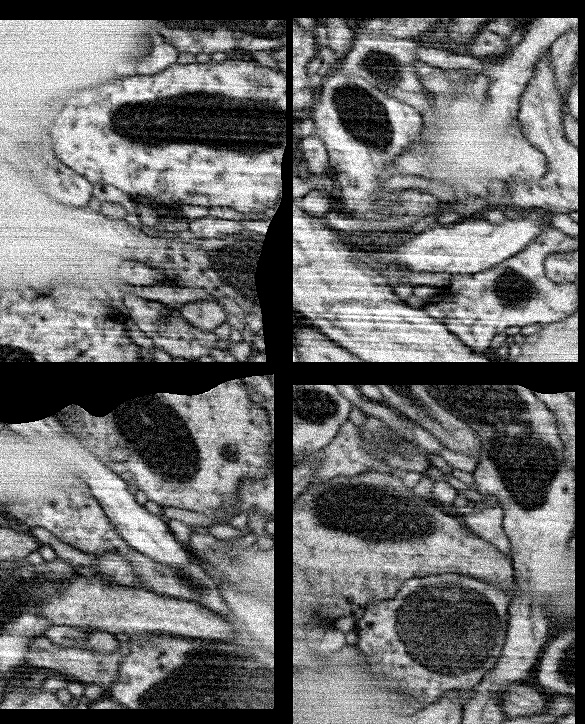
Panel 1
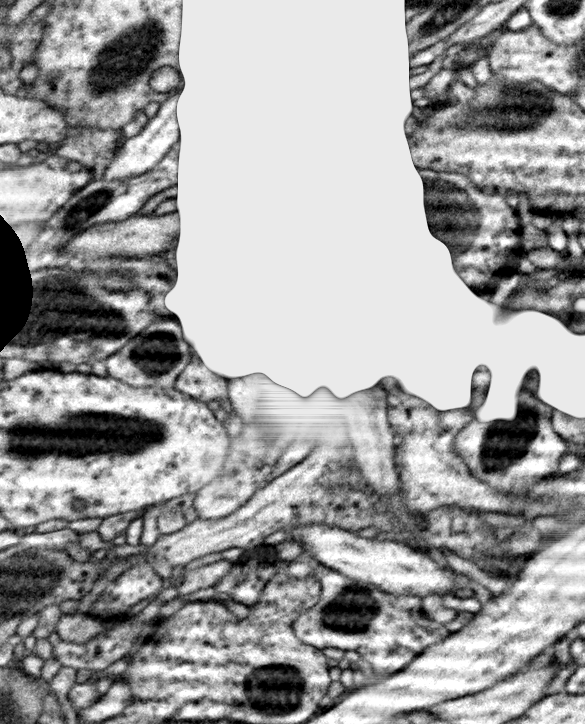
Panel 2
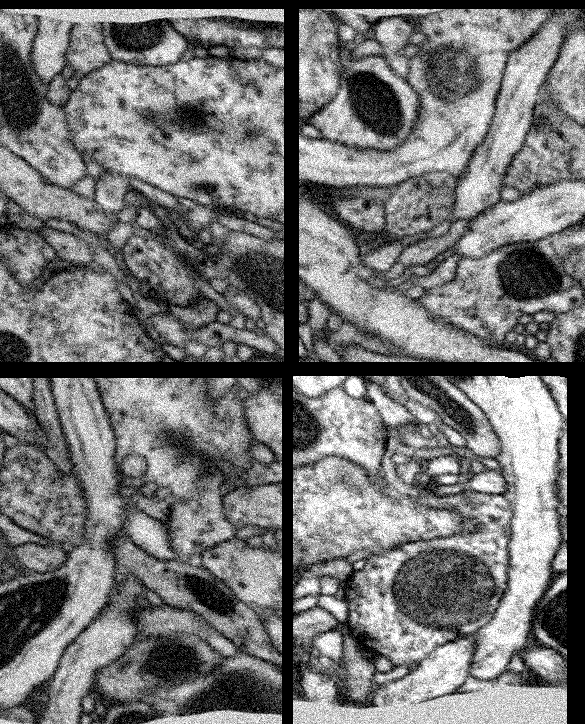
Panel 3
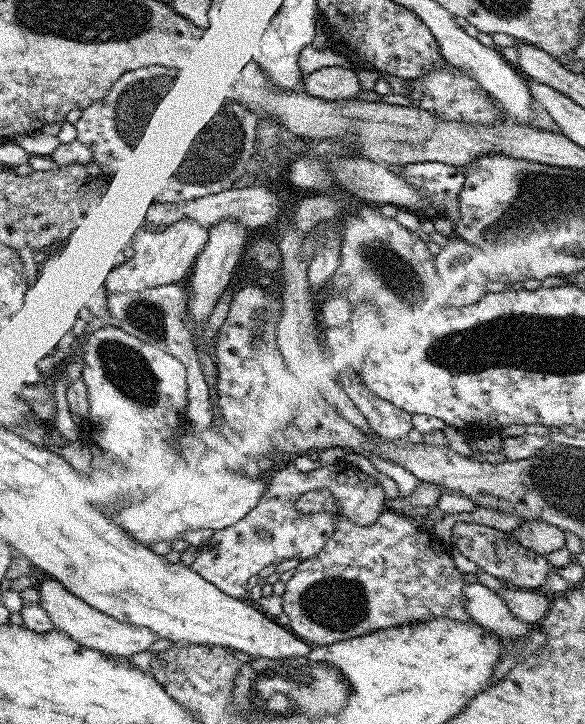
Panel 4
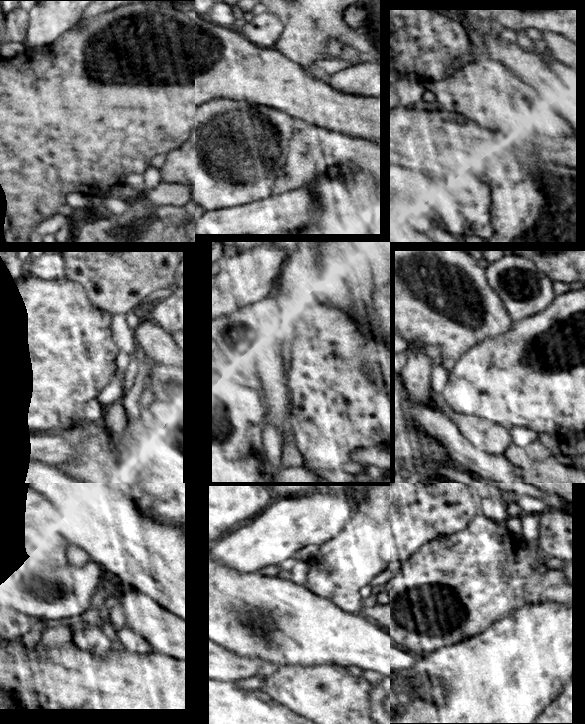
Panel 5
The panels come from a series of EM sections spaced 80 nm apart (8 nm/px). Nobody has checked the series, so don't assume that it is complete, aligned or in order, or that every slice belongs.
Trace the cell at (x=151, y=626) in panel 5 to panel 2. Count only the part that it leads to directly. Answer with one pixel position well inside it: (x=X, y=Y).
(x=488, y=709)

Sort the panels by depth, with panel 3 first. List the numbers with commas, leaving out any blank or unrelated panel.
3, 2, 1, 4, 5

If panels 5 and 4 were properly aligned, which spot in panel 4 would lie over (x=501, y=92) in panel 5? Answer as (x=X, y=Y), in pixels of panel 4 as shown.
(x=461, y=92)

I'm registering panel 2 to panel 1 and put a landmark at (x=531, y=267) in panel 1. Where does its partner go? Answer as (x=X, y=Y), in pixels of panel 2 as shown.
(x=331, y=589)

